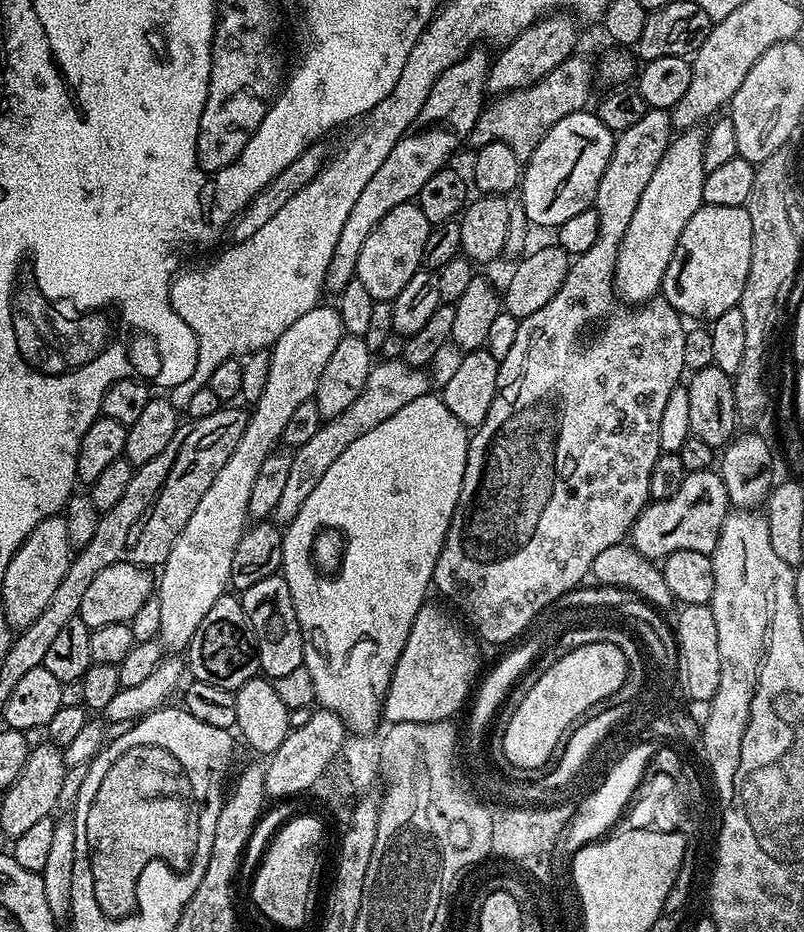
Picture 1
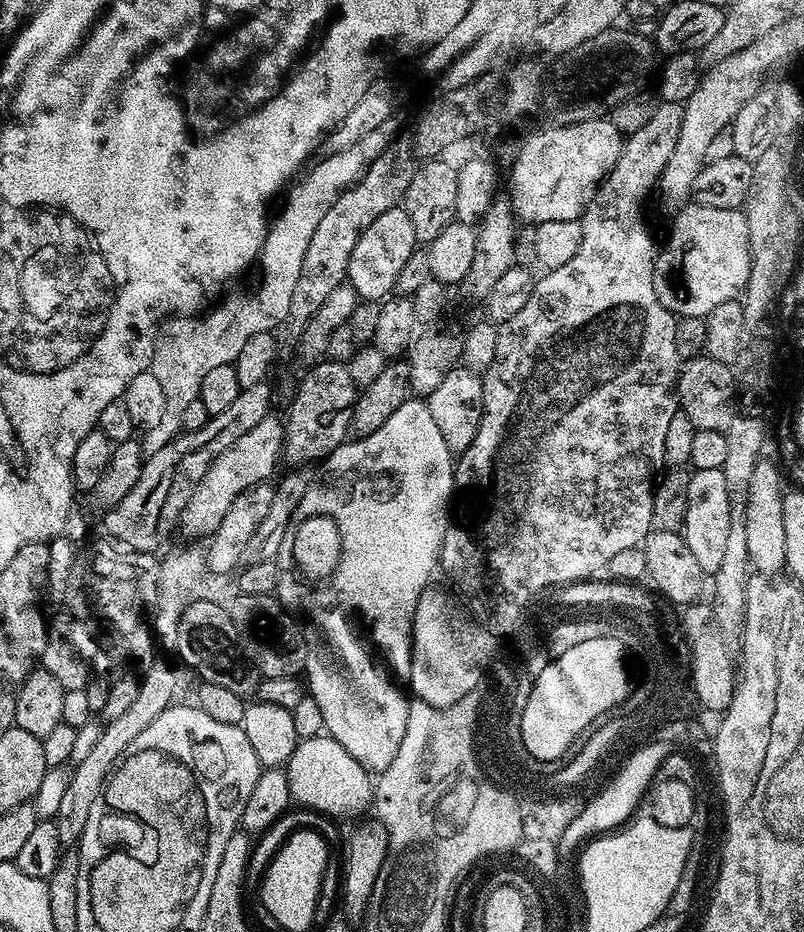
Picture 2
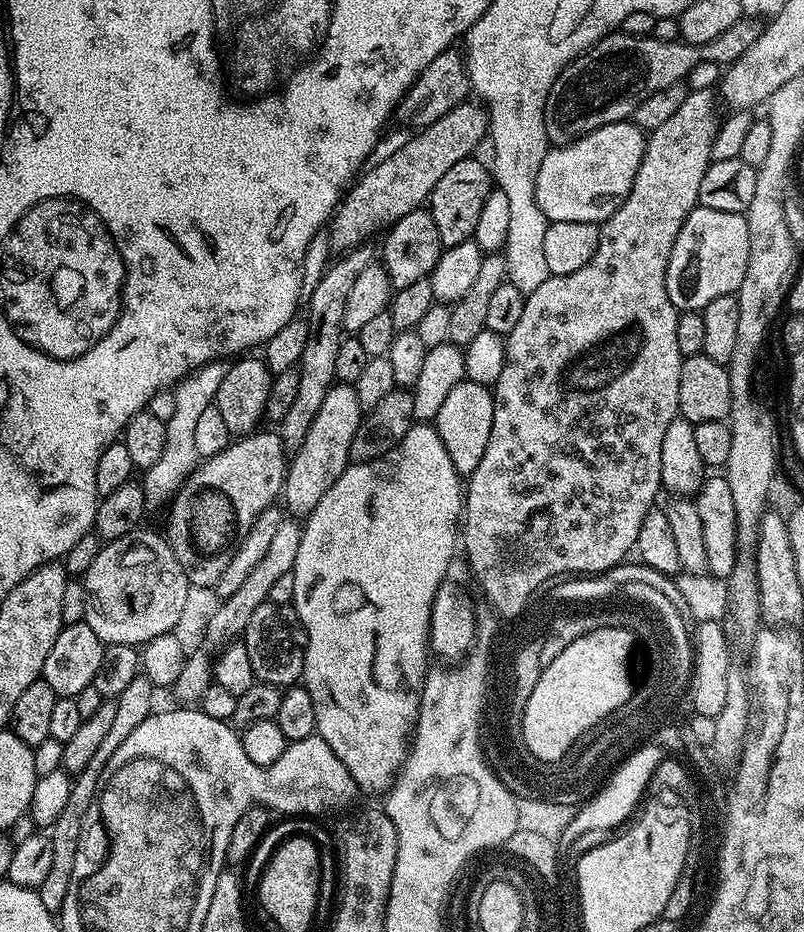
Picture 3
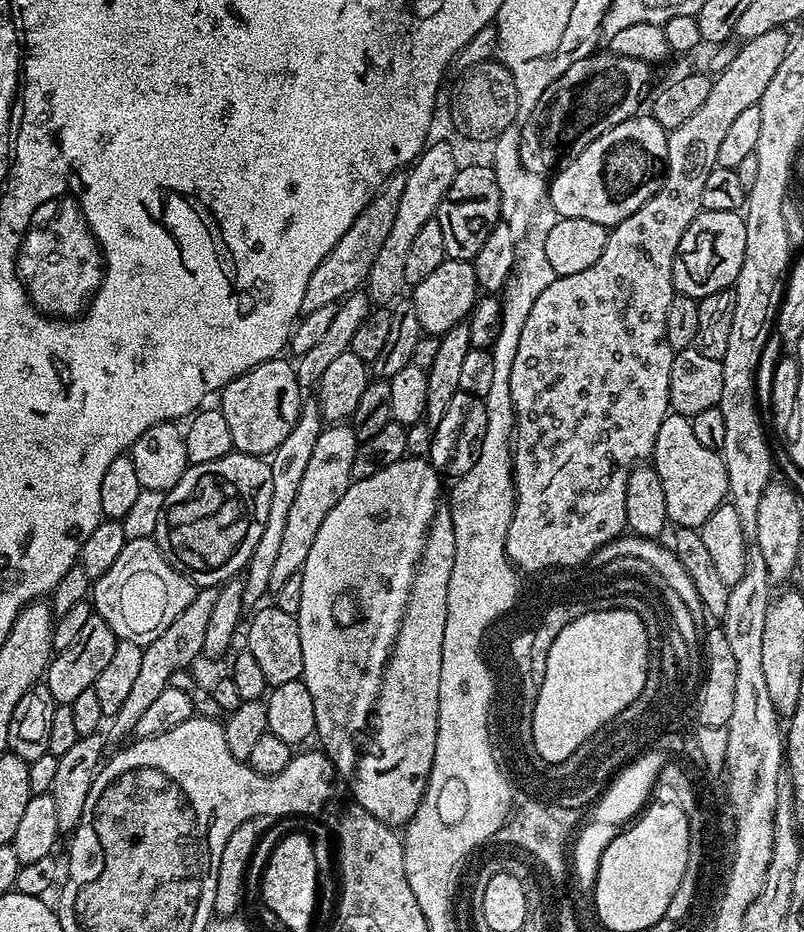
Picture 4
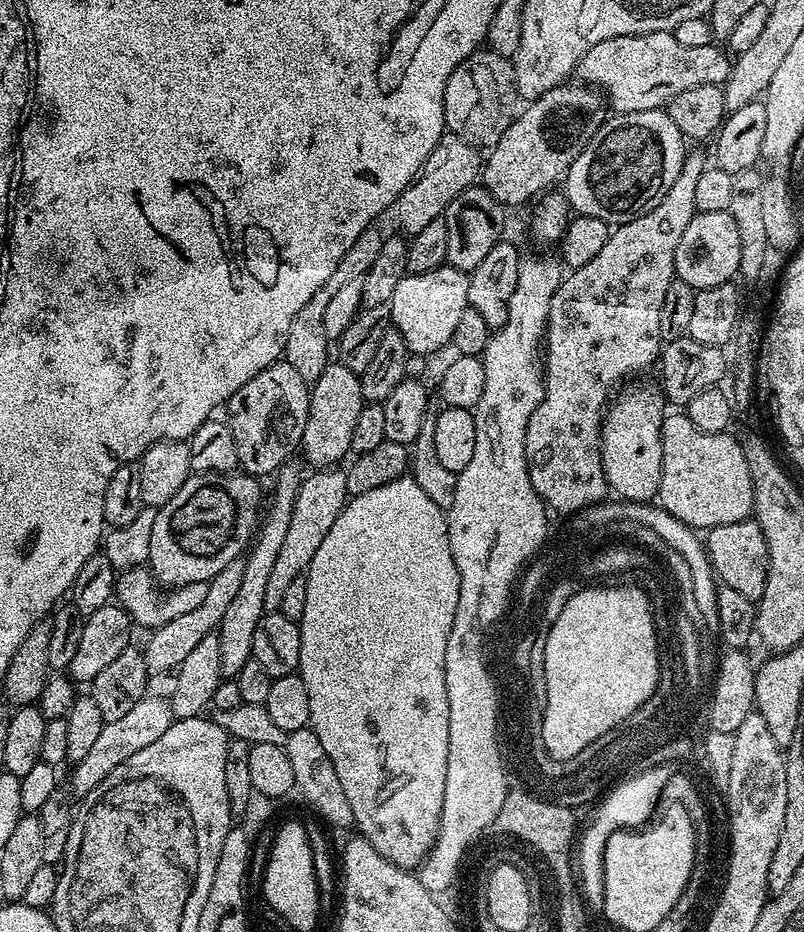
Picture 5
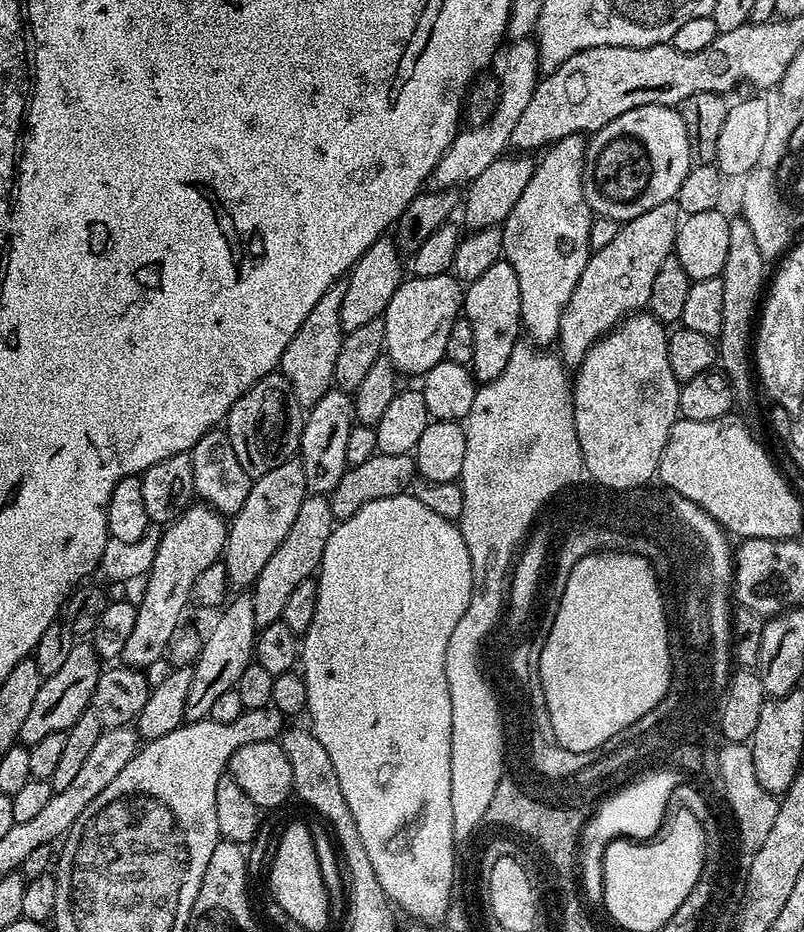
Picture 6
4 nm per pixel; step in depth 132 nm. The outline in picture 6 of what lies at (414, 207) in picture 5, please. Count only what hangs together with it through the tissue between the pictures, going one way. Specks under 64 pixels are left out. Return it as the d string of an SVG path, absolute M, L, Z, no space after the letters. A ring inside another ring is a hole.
M535 39L514 40L507 45L507 48L503 53L504 65L501 66L500 78L498 77L499 96L492 116L480 127L468 126L457 131L452 145L446 150L446 154L440 159L432 175L433 183L436 182L435 185L439 189L448 190L458 187L456 186L458 184L467 185L482 174L482 170L486 170L490 162L499 160L509 151L510 134L514 134L514 126L518 123L518 118L522 118L522 110L526 110L530 94L534 94L537 84L542 79L542 73Z

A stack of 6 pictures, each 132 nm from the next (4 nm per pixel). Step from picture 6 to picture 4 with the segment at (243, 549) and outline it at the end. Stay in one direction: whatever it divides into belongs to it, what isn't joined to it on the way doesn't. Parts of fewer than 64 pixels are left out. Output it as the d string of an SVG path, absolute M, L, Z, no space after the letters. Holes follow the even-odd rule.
M200 588L196 597L154 638L154 642L143 645L142 667L134 681L134 687L130 689L130 695L126 702L122 702L122 710L118 710L116 716L111 717L110 724L116 732L124 732L135 725L136 719L146 712L147 707L166 690L170 682L170 674L185 671L196 659L201 659L204 643L206 642L206 625L210 623L210 613L214 611L214 602L218 602L218 591L216 588Z

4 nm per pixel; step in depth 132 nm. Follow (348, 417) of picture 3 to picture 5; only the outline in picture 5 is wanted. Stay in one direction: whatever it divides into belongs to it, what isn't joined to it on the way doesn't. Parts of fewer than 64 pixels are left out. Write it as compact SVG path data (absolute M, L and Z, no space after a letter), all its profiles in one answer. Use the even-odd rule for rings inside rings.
M333 466L309 471L300 482L298 498L294 502L294 514L290 514L290 530L286 530L286 539L282 541L282 550L278 559L270 569L270 582L266 582L265 609L279 609L282 598L286 598L286 590L294 578L307 573L314 554L318 554L318 546L322 546L322 538L334 526L338 514L342 514L350 497L346 490L346 471L343 467Z

